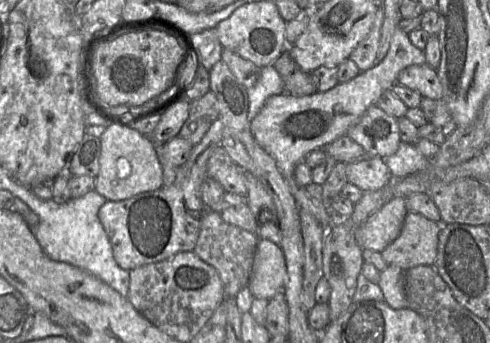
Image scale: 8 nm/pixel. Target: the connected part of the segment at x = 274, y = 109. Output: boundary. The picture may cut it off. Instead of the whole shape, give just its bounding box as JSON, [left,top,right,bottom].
[250,26,425,227]

